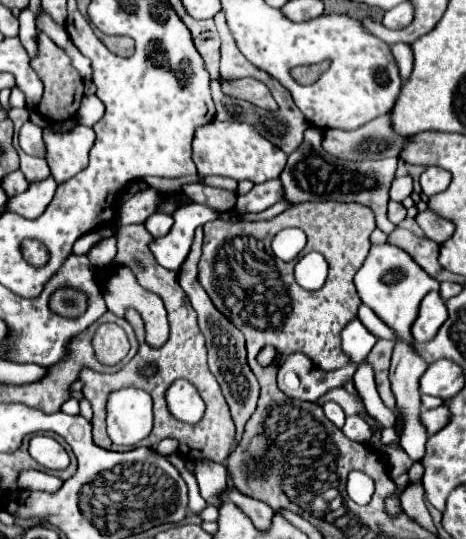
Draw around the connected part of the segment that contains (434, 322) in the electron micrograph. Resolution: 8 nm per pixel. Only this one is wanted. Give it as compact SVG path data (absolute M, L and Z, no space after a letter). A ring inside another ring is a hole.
M430 292L424 296L424 300L420 302L420 310L418 310L418 318L412 324L412 336L416 340L428 340L434 338L436 330L444 324L448 312L444 306L444 300L440 298L438 292Z

